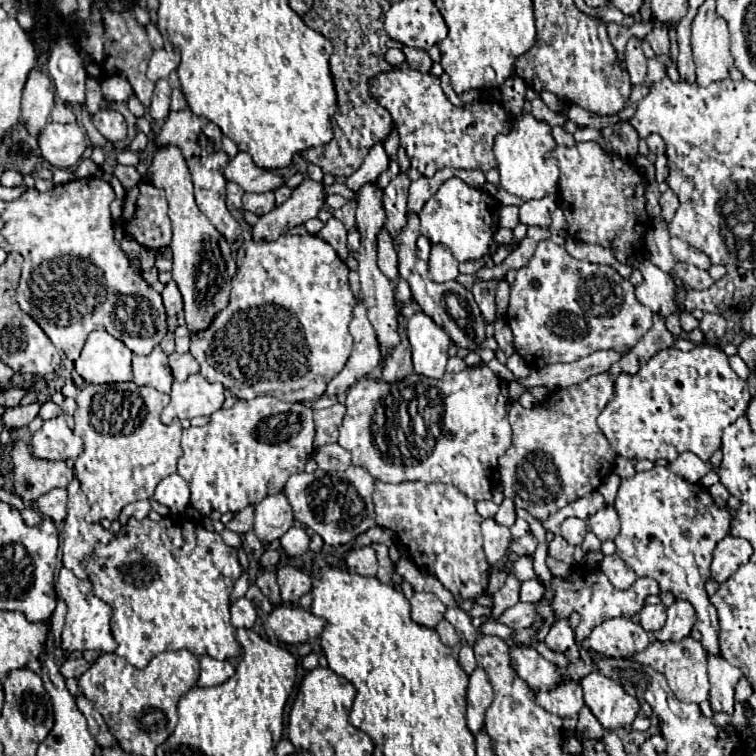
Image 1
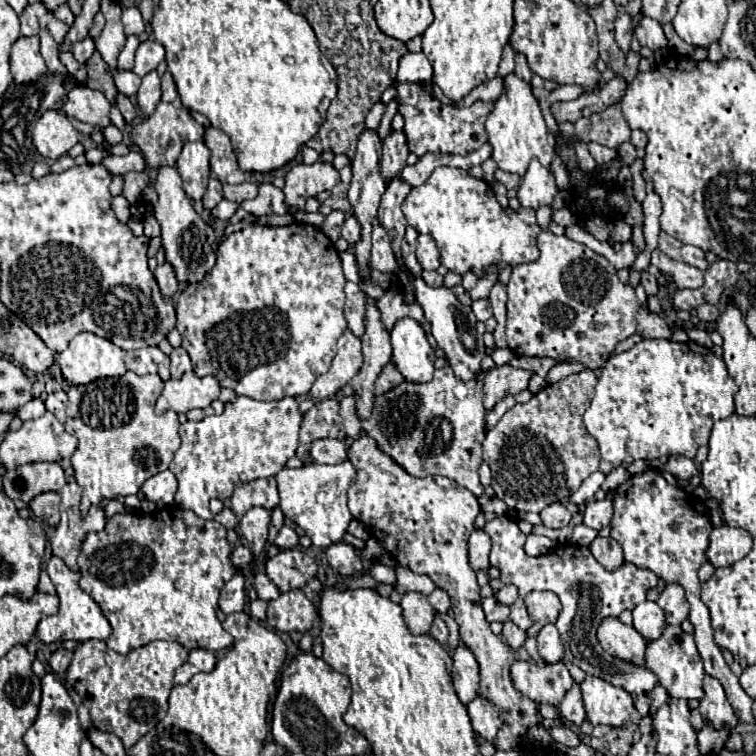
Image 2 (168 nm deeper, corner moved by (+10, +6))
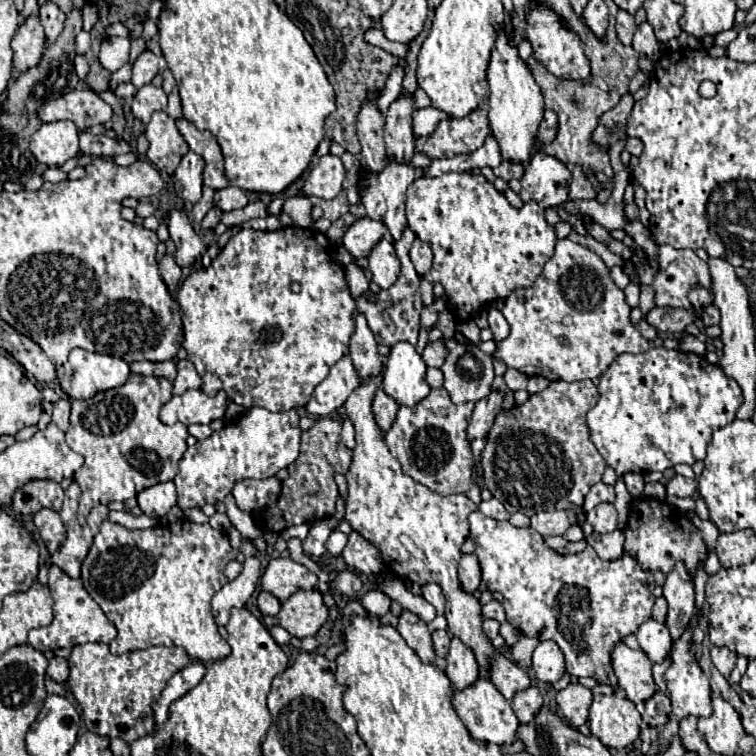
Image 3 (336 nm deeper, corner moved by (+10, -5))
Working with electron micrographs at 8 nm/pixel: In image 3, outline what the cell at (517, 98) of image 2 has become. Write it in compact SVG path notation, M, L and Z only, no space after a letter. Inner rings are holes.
M497 25L499 39L491 53L487 81L489 81L489 127L493 137L499 143L501 155L505 161L527 165L531 157L541 151L537 143L539 123L543 119L543 95L537 87L535 79L531 77L529 67L519 59L517 47L511 47L507 41L507 27Z

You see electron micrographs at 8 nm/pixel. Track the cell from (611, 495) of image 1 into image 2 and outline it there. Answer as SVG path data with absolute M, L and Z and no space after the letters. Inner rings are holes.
M641 340L631 350L613 354L601 370L599 382L595 386L595 396L591 406L583 414L587 432L597 440L601 450L603 474L609 474L613 468L631 464L633 460L653 460L663 456L687 456L695 458L699 446L709 442L711 428L715 420L727 418L735 412L733 396L739 388L729 376L725 362L715 356L709 348L695 342L673 342L673 340Z

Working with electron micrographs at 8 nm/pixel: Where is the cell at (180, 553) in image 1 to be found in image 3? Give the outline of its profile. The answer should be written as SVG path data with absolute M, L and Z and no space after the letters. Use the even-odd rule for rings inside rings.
M181 519L181 525L165 525L145 531L131 531L117 523L103 521L95 541L83 561L81 581L85 591L107 615L109 623L117 627L117 639L109 645L113 655L123 655L153 645L183 647L191 659L217 661L231 653L229 643L219 635L213 613L211 597L227 583L223 569L229 561L237 559L237 549L229 545L229 537L223 531L215 531L209 523L193 523Z

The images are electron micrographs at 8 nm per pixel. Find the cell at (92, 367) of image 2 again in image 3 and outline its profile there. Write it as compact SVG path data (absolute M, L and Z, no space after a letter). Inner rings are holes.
M73 349L69 361L59 367L57 379L71 399L89 399L97 391L121 387L129 377L129 365L123 359Z

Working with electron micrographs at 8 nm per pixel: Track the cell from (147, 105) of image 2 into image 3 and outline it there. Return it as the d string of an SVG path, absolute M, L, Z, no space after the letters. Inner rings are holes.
M147 83L145 87L141 87L137 91L133 105L131 105L131 111L139 121L149 123L153 111L159 111L159 109L167 109L167 95L163 93L161 87Z

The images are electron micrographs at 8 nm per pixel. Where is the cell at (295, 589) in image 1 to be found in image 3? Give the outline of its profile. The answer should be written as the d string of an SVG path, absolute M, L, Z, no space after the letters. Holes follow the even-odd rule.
M271 559L263 577L261 587L269 591L271 595L277 595L277 599L283 603L291 593L305 589L313 591L317 587L317 577L301 563L295 563L293 559Z

